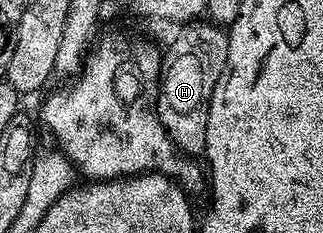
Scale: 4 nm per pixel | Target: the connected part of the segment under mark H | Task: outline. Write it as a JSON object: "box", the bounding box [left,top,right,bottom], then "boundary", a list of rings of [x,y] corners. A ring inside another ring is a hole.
{"box":[156,20,229,156],"boundary":[[[196,20],[178,27],[179,35],[171,42],[171,47],[165,50],[161,58],[159,71],[159,102],[156,104],[159,113],[159,123],[165,128],[169,140],[184,154],[199,156],[207,149],[205,136],[207,135],[207,121],[209,120],[209,104],[213,92],[223,75],[223,69],[227,67],[227,53],[229,52],[229,40],[227,30],[215,25],[210,20]]]}

